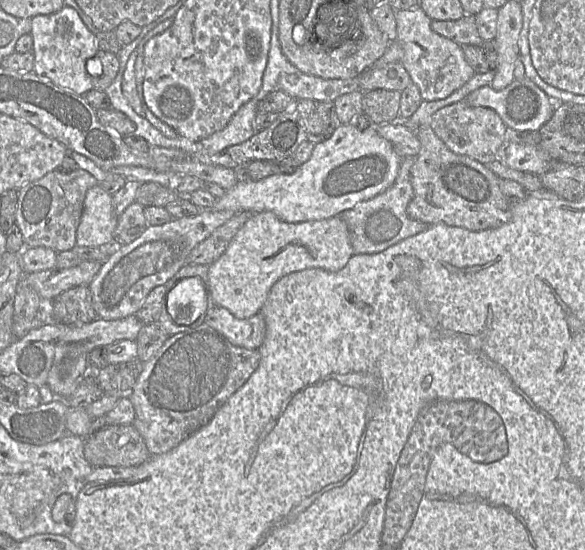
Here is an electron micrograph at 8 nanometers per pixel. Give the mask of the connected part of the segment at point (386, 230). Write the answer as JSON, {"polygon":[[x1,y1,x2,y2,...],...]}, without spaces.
{"polygon":[[405,157,401,160,394,183,384,192,371,199,361,201,353,208,337,215,348,226,353,254,381,252,401,240,414,236,428,228,429,225,413,220,407,214,407,206,414,196,410,172,414,160,415,157]]}

